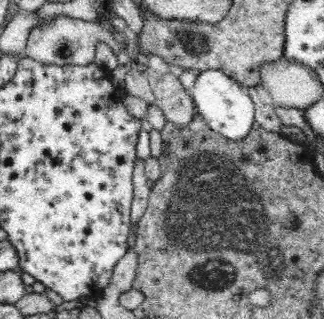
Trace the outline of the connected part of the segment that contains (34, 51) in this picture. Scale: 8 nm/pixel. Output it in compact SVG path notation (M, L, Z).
M54 18L44 26L34 28L28 36L28 44L24 50L26 58L38 60L46 66L56 64L56 66L86 66L96 60L96 52L100 50L98 46L104 44L106 50L112 50L114 56L118 56L126 44L110 30L108 22L86 22L86 20L76 20L76 18Z

